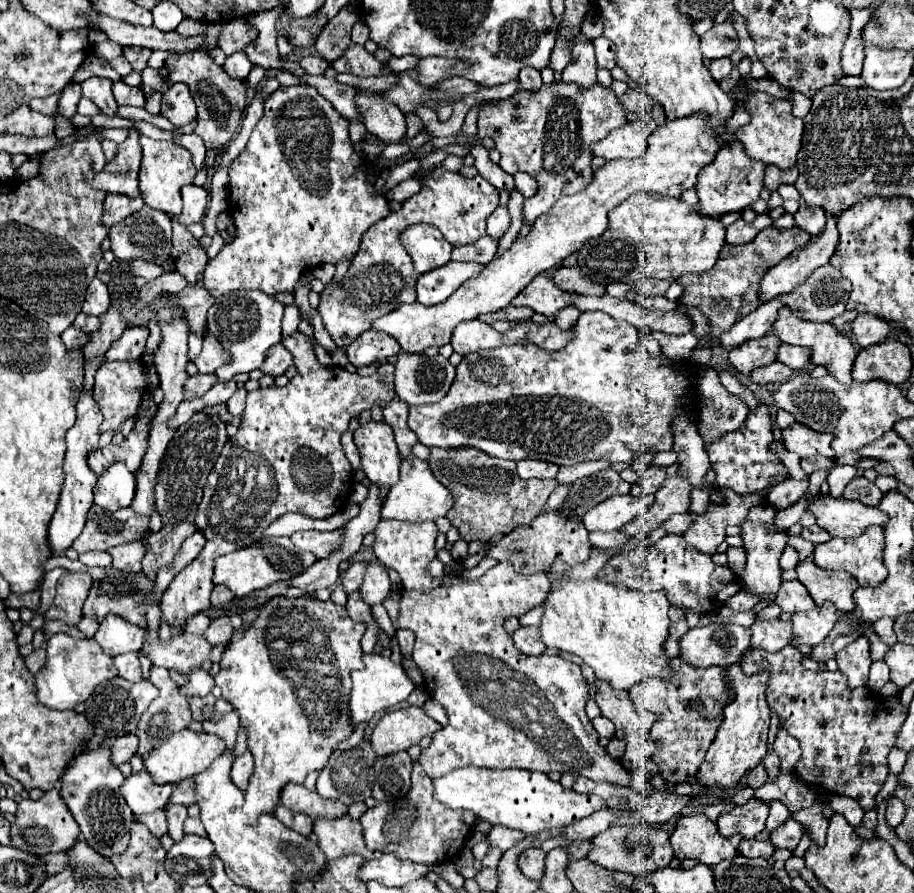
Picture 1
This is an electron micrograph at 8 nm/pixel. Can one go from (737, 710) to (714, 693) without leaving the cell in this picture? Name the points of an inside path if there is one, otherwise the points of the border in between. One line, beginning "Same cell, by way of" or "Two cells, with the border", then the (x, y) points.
Two cells, with the border (717, 730), (721, 727), (723, 708), (730, 704), (735, 697), (735, 691), (730, 687), (730, 681), (728, 681), (726, 675), (726, 668)

